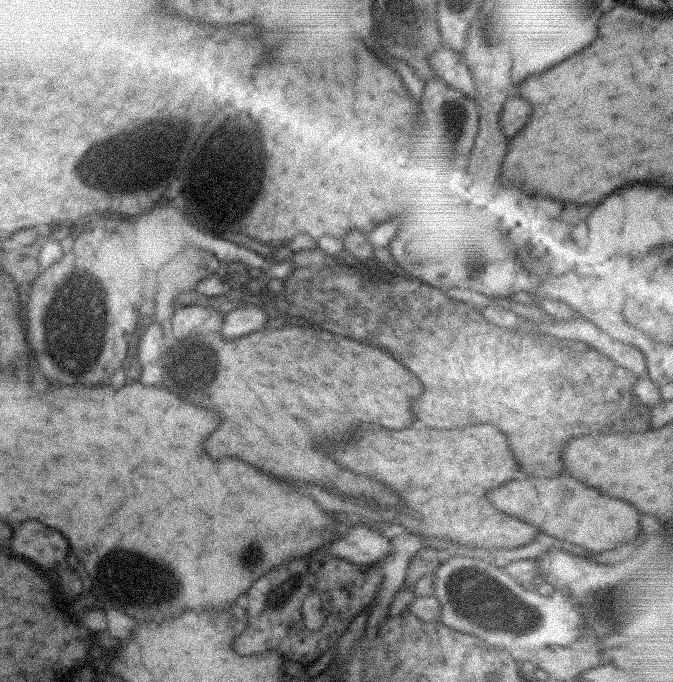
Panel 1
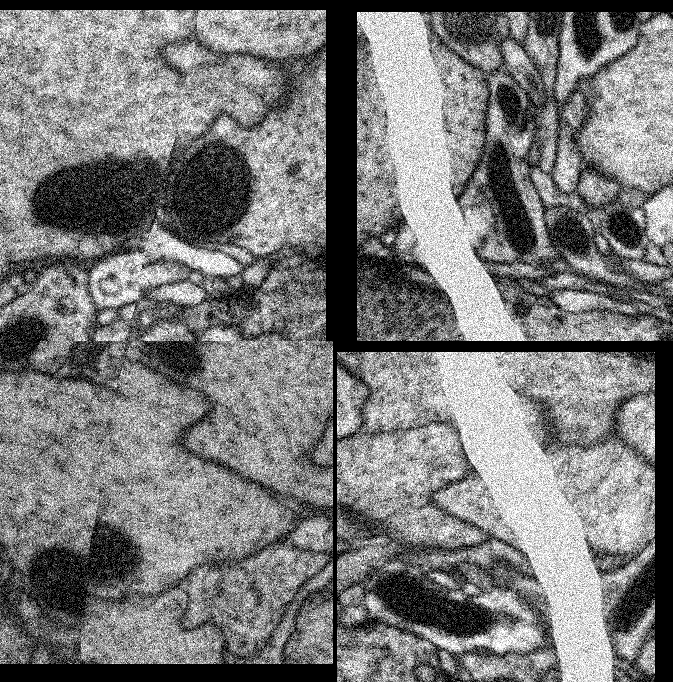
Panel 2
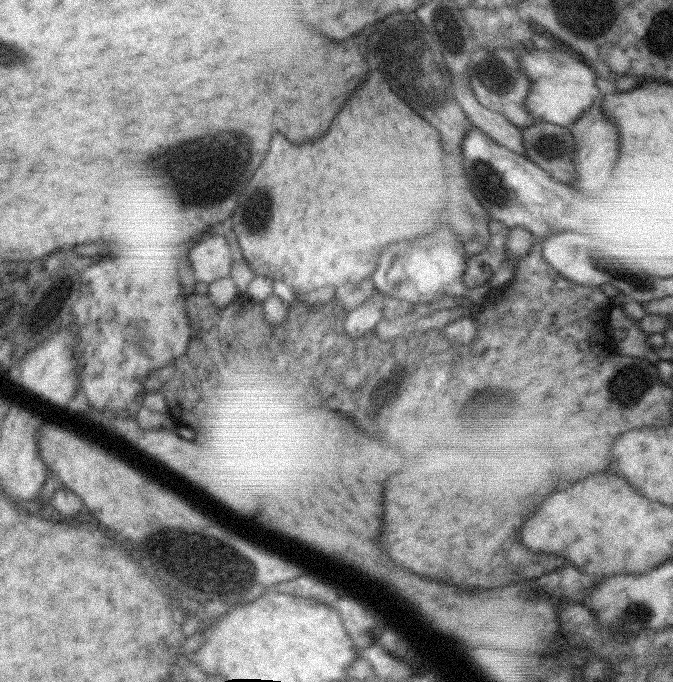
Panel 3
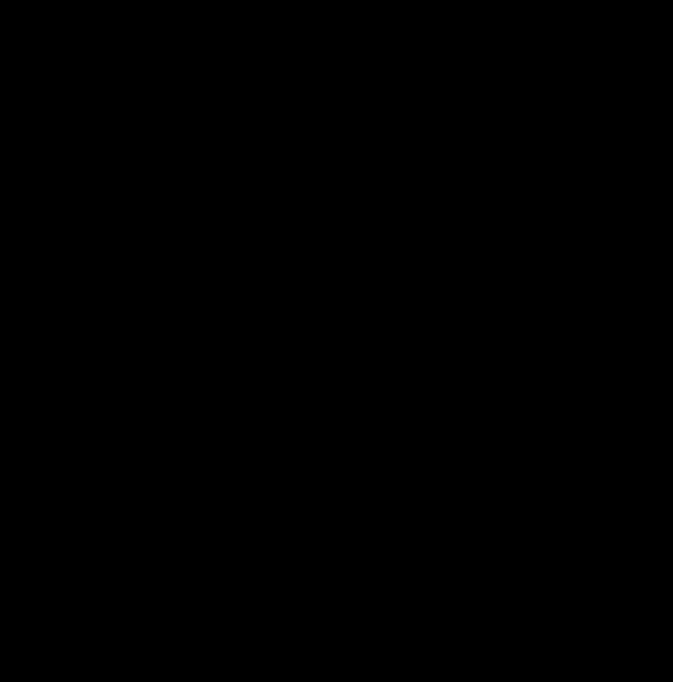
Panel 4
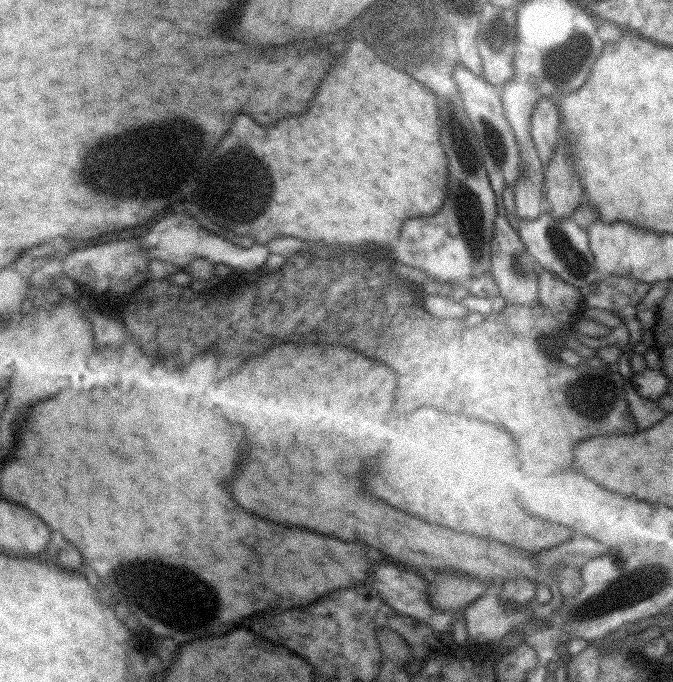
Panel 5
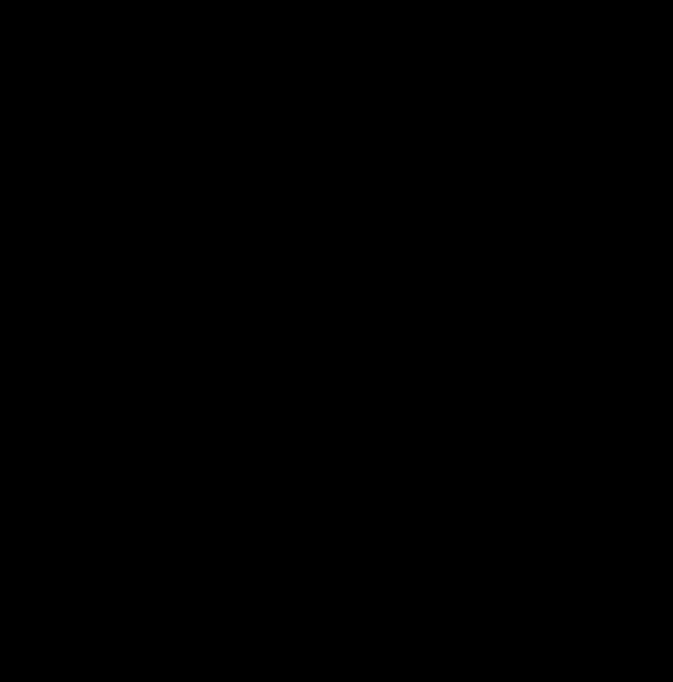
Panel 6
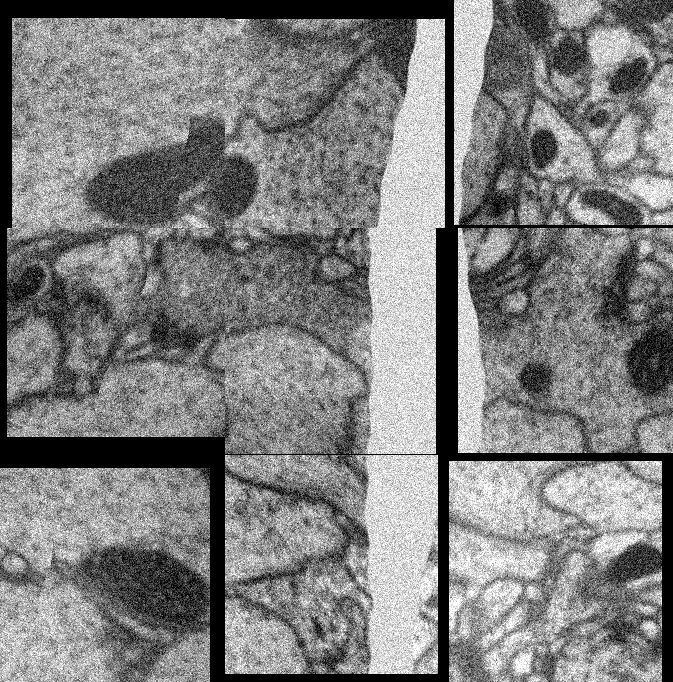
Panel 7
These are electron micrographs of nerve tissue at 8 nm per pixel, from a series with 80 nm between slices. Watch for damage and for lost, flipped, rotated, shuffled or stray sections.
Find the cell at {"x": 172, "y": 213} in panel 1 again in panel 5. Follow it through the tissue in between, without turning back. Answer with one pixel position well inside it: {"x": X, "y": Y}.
{"x": 177, "y": 238}

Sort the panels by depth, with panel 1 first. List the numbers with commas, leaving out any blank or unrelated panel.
1, 2, 5, 7, 3

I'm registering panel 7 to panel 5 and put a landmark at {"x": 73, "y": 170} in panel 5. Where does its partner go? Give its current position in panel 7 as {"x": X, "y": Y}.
{"x": 67, "y": 196}

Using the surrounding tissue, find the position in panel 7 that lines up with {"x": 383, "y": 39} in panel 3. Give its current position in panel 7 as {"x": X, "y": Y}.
{"x": 391, "y": 31}

